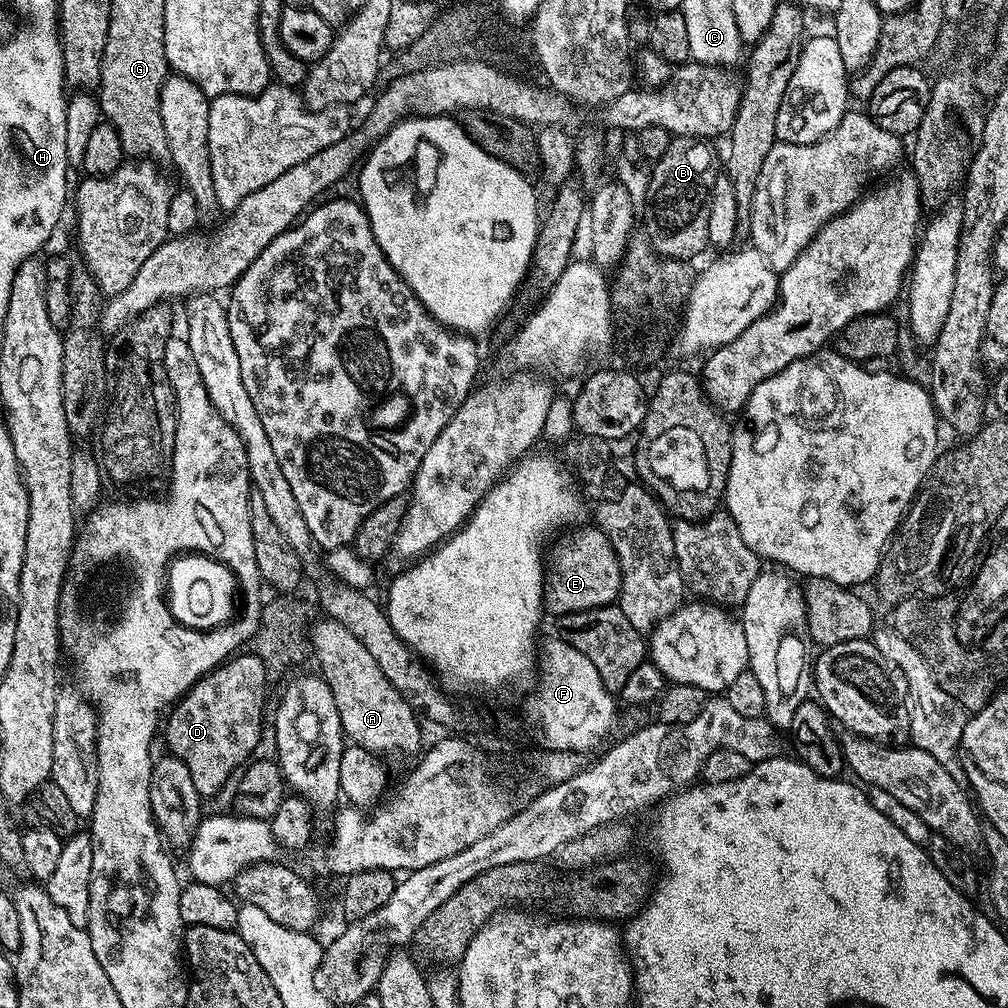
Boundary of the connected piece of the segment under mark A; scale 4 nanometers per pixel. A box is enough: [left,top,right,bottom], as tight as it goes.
[312,618,421,761]

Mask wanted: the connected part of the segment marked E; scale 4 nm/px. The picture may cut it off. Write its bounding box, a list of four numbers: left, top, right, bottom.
[544,527,622,618]

